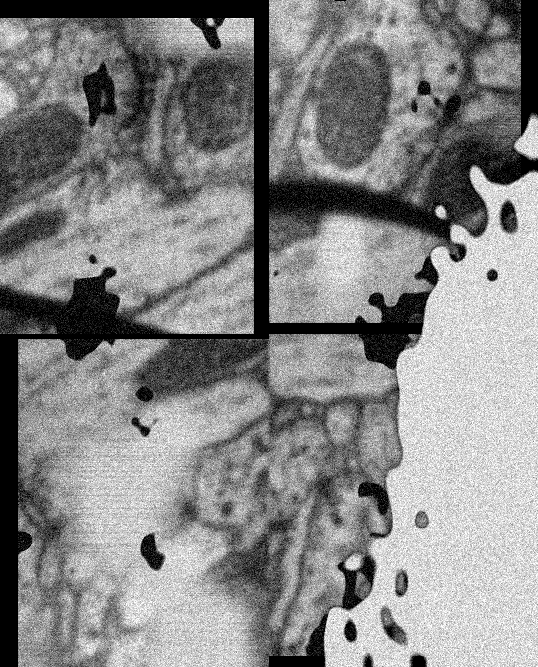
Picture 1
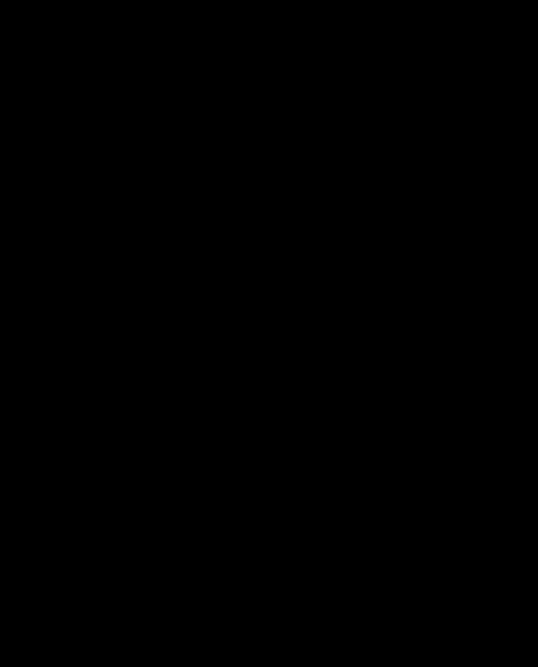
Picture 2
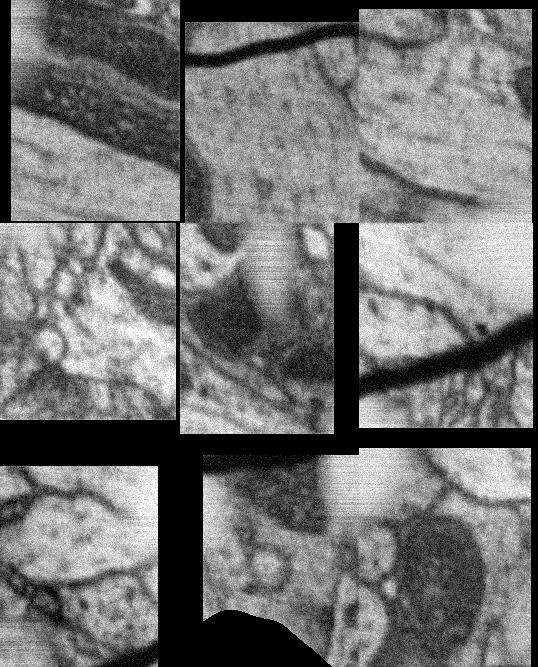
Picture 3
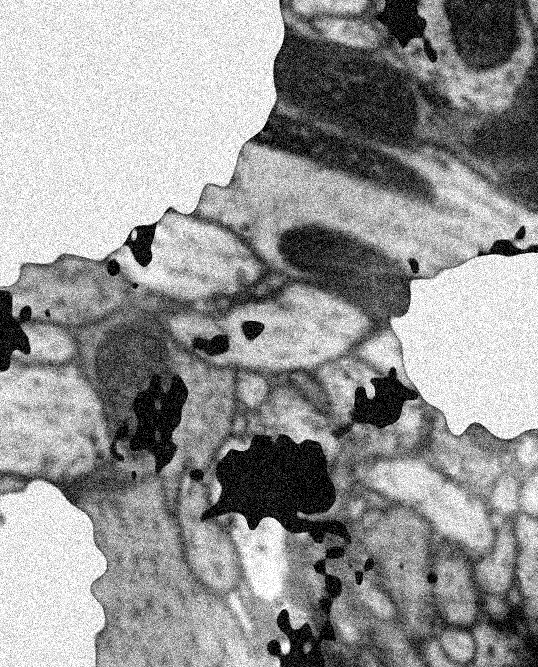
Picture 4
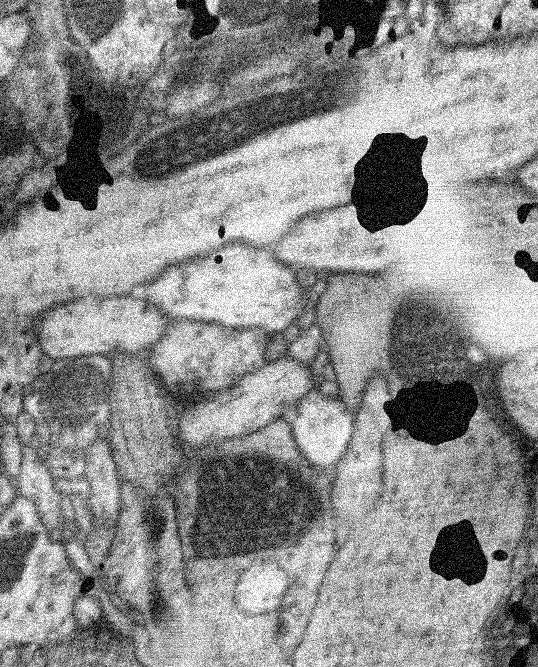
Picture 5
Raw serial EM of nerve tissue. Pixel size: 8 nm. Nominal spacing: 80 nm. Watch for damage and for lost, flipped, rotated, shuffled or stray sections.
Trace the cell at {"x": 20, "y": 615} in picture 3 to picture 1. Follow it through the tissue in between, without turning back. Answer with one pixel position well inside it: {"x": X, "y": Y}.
{"x": 340, "y": 420}

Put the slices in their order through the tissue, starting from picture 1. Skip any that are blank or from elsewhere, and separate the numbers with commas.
1, 4, 3, 5

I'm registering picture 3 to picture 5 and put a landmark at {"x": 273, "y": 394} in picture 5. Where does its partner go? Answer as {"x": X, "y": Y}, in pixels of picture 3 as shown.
{"x": 46, "y": 647}

